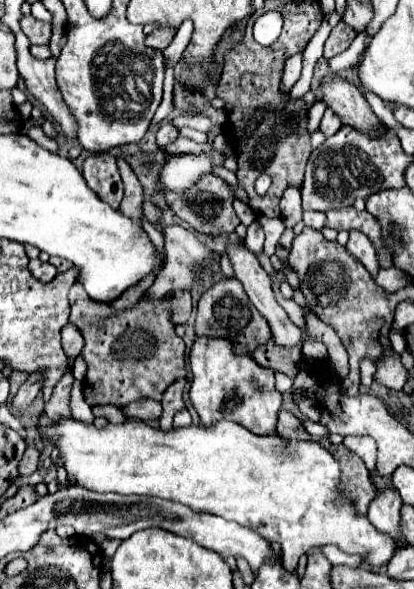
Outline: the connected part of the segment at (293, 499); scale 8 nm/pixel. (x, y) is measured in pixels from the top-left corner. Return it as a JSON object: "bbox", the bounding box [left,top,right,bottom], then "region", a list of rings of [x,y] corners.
{"bbox":[37,418,395,572],"region":[[[59,418],[57,422],[51,422],[47,426],[37,426],[37,430],[43,434],[43,440],[49,442],[51,446],[55,446],[59,450],[59,456],[63,460],[63,468],[67,470],[67,474],[75,480],[77,486],[83,486],[87,490],[93,490],[93,492],[117,492],[117,494],[143,494],[143,496],[157,496],[157,498],[163,498],[163,500],[173,500],[173,502],[181,502],[181,504],[187,504],[191,506],[193,510],[201,510],[201,512],[211,512],[211,514],[217,514],[217,516],[223,516],[227,520],[233,520],[233,522],[239,522],[241,526],[247,526],[251,530],[255,530],[257,534],[261,534],[265,540],[269,542],[277,542],[283,546],[283,568],[287,572],[295,572],[297,570],[297,562],[299,558],[311,550],[313,546],[325,546],[325,544],[333,544],[337,546],[339,550],[343,550],[345,554],[357,554],[363,558],[363,564],[373,568],[373,570],[381,570],[387,566],[387,562],[393,558],[395,554],[395,544],[391,542],[391,538],[387,538],[387,534],[375,530],[375,526],[371,526],[369,518],[367,516],[361,516],[357,510],[355,510],[355,504],[349,500],[349,496],[345,494],[345,490],[341,488],[341,466],[339,462],[335,460],[335,456],[331,452],[327,452],[321,444],[317,442],[303,442],[303,440],[287,440],[279,434],[267,434],[267,436],[257,436],[257,434],[251,434],[247,428],[239,426],[237,422],[227,422],[227,420],[219,420],[215,422],[213,426],[187,426],[187,428],[171,428],[169,432],[161,430],[161,428],[153,428],[149,426],[147,422],[143,420],[125,420],[123,424],[113,424],[113,422],[107,422],[105,428],[95,428],[95,424],[85,424],[81,420],[75,420],[75,418]]]}

